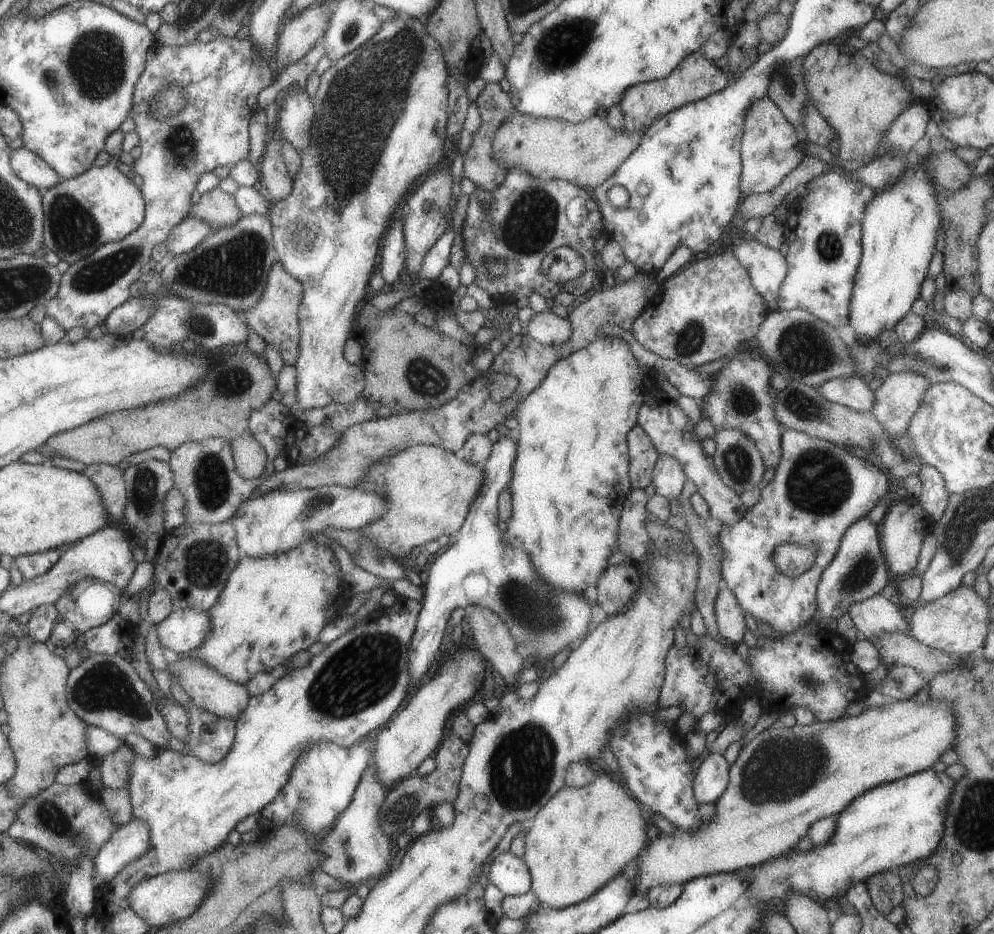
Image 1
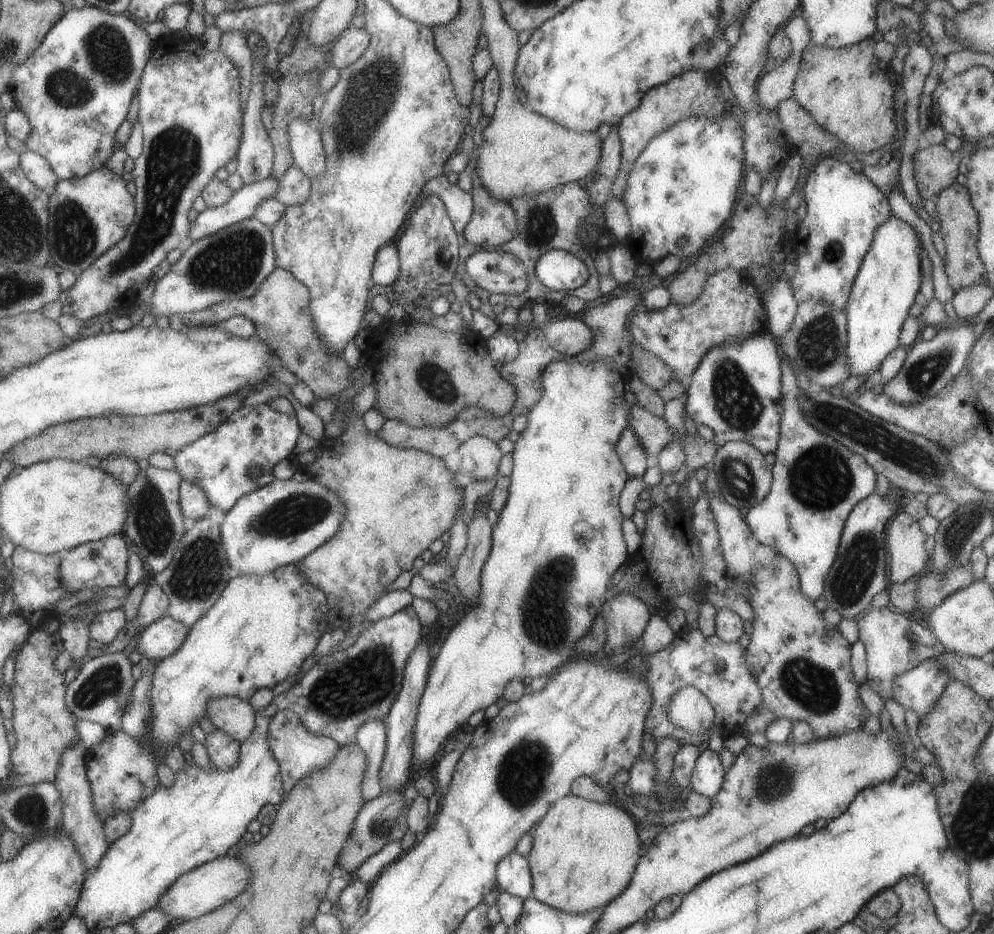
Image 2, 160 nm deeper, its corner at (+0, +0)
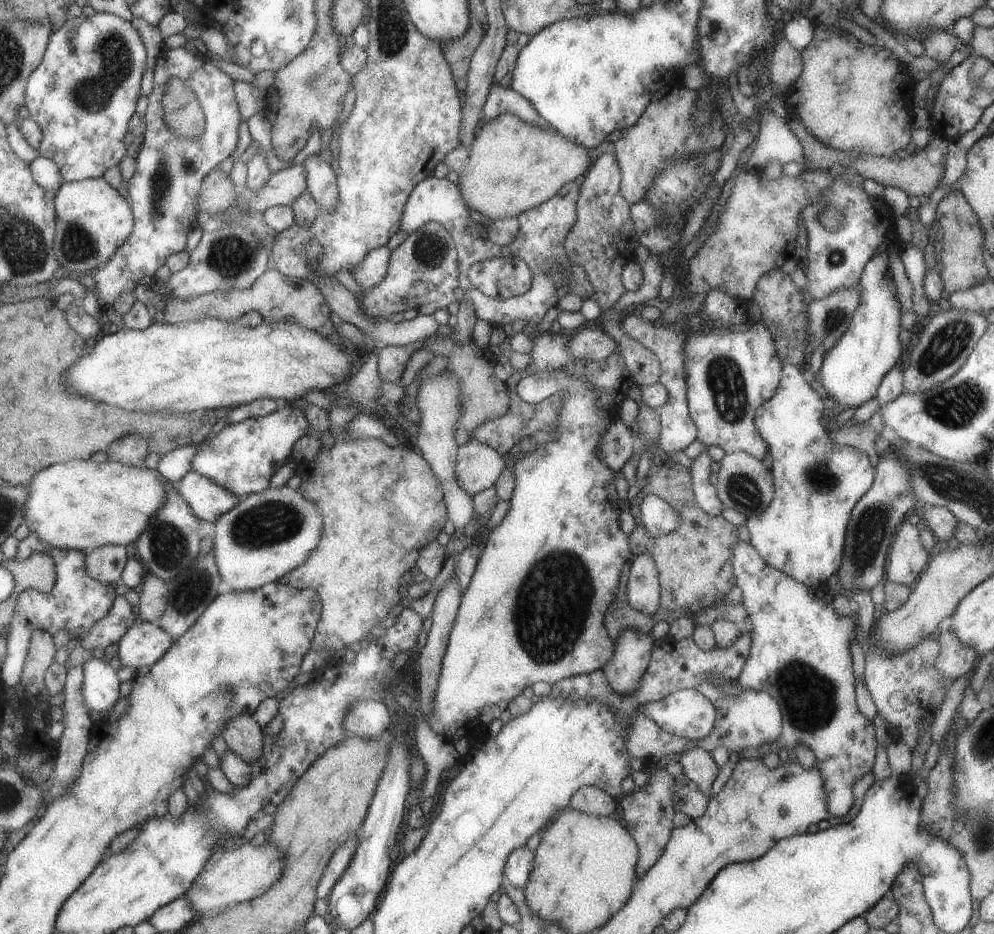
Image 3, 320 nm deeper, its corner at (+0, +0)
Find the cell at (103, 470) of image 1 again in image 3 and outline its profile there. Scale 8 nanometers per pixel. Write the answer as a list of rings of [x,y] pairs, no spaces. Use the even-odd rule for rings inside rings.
[[[127,433],[111,441],[104,453],[108,460],[142,467],[148,454],[148,442],[137,433]]]

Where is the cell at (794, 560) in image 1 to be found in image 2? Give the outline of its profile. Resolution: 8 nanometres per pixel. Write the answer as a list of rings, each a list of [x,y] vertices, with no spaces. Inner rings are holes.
[[[703,484],[701,492],[707,496],[707,504],[715,520],[721,553],[725,560],[726,575],[729,579],[739,580],[745,584],[745,590],[747,590],[745,599],[753,610],[753,630],[749,645],[745,649],[745,665],[747,671],[755,678],[765,713],[757,716],[757,719],[746,721],[740,736],[747,739],[748,734],[765,733],[767,726],[778,718],[786,718],[791,723],[807,722],[817,740],[825,740],[827,736],[833,738],[849,730],[863,728],[868,711],[861,702],[859,685],[855,684],[851,671],[850,645],[836,628],[829,628],[825,624],[822,612],[815,608],[814,602],[811,602],[807,596],[803,596],[793,562],[777,554],[769,546],[759,545],[751,536],[744,519],[740,518],[739,510],[727,504],[721,494],[713,496]]]

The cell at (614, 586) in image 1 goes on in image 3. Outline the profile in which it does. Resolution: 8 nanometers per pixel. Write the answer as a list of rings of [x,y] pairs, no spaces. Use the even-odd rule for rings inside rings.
[[[627,629],[613,641],[613,656],[601,667],[601,671],[615,694],[623,696],[637,692],[641,675],[646,672],[651,647],[654,645],[650,635]]]

